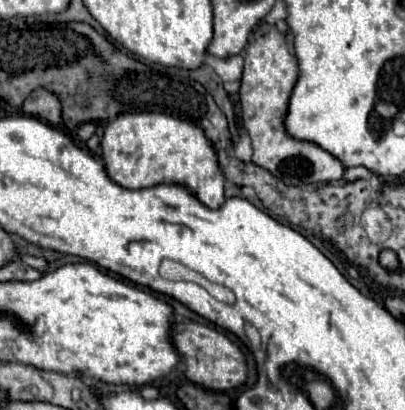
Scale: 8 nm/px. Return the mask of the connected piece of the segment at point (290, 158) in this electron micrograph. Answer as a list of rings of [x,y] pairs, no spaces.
[[[262,23],[248,47],[244,57],[244,73],[240,81],[240,123],[246,129],[252,141],[252,161],[258,167],[268,169],[276,179],[282,179],[286,185],[312,185],[312,183],[330,183],[338,181],[344,173],[344,165],[332,157],[328,151],[320,149],[308,141],[296,141],[284,131],[284,115],[288,107],[288,97],[298,79],[296,57],[288,51],[286,39],[274,25]]]

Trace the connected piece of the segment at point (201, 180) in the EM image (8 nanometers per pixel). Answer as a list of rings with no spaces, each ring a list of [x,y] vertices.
[[[164,113],[118,115],[107,123],[100,149],[108,177],[126,189],[174,183],[190,189],[210,209],[218,209],[224,203],[224,177],[218,169],[216,153],[204,131],[194,123]]]

